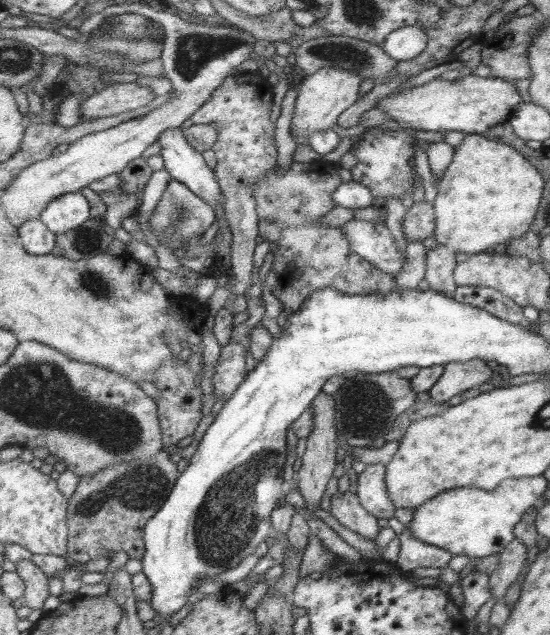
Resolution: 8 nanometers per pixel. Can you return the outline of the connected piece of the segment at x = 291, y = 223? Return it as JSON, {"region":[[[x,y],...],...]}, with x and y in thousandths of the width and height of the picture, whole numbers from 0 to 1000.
{"region":[[[535,252],[511,274],[500,263],[460,290],[471,372],[498,395],[493,424],[507,455],[496,465],[518,487],[549,485],[571,457],[593,450],[625,463],[709,463],[722,450],[718,433],[695,428],[638,394],[622,361],[578,351],[609,326],[604,306],[624,290],[616,266],[615,255],[582,252],[551,258]]]}

